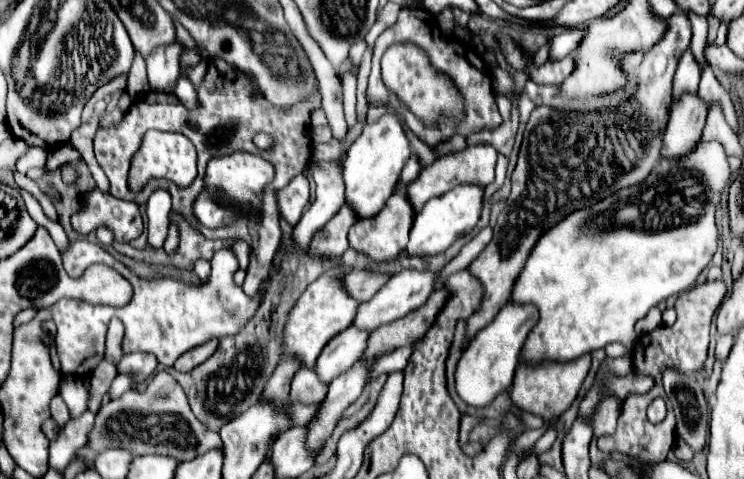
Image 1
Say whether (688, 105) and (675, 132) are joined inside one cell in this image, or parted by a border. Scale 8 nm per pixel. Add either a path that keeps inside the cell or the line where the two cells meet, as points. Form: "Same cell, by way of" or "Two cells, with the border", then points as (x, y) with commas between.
Same cell, by way of (684, 119)

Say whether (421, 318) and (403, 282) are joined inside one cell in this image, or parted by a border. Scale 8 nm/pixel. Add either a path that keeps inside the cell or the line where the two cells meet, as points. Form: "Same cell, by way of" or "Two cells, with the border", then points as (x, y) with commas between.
Two cells, with the border (369, 332), (392, 323), (392, 321), (397, 321), (400, 317), (404, 317), (404, 315), (407, 315), (414, 309), (419, 309), (434, 290)

